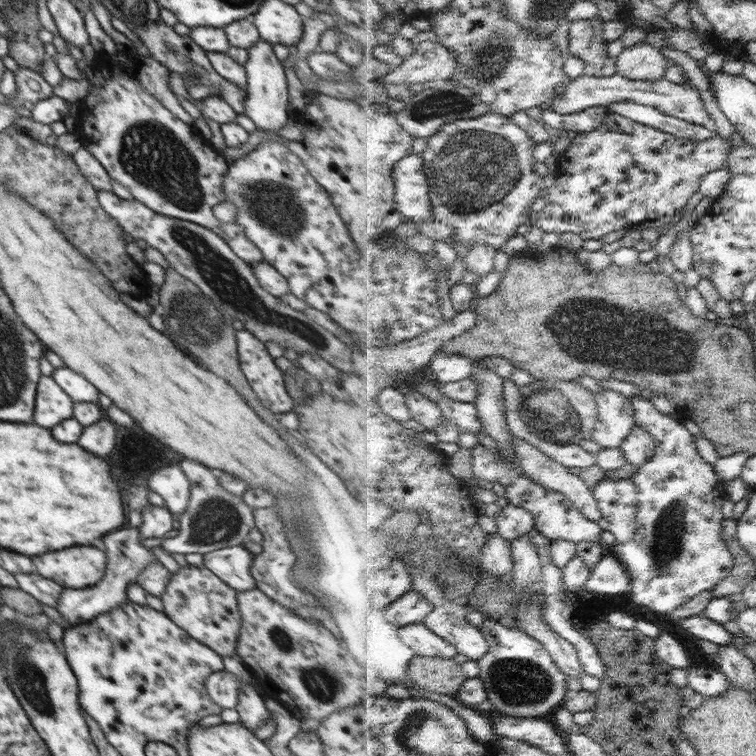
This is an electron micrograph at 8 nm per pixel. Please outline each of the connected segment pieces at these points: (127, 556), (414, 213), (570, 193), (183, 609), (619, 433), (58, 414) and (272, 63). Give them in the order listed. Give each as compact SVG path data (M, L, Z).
M135 529L130 530L118 530L118 532L112 532L108 534L102 542L106 544L106 556L108 556L108 568L106 568L106 574L104 574L104 580L92 588L82 588L82 590L64 590L62 596L60 596L59 603L57 604L57 610L62 615L62 619L66 621L68 626L80 624L80 622L86 622L93 620L100 614L112 611L116 606L120 606L129 600L126 594L127 586L131 582L135 582L138 574L141 570L144 570L145 566L152 563L160 563L152 549L146 548L139 543L140 537L138 531Z
M411 153L395 166L397 207L414 223L434 222L432 186L425 171L425 156Z
M609 113L602 126L592 132L577 134L577 137L572 140L571 147L565 151L566 160L564 160L564 164L562 164L562 174L560 177L557 177L555 185L546 192L547 203L539 213L537 224L542 226L546 232L558 233L559 235L564 234L564 232L573 232L586 240L590 240L590 238L598 240L602 238L602 236L608 236L610 232L614 232L615 230L627 230L627 228L631 230L636 224L650 222L650 220L658 220L658 218L666 218L666 216L670 216L670 214L674 214L674 212L678 212L678 210L682 210L682 208L688 206L688 202L692 200L692 196L701 189L703 178L707 174L713 173L726 166L730 158L730 153L732 152L730 146L734 145L732 142L733 141L728 143L728 141L722 140L719 136L714 137L712 140L700 142L680 138L677 135L665 132L655 126L628 118L625 114Z
M204 565L180 567L171 573L170 580L159 596L164 613L194 640L209 646L220 656L236 653L242 618L238 610L237 590L230 588L219 576Z
M616 390L597 394L597 398L600 423L592 440L601 444L602 449L622 447L637 425L634 398Z
M41 375L35 408L34 422L44 428L52 428L62 420L72 418L72 400L51 376Z
M260 38L247 51L249 57L244 64L247 74L247 99L245 102L245 109L242 114L248 115L253 120L252 122L254 122L257 129L277 133L286 126L290 115L285 70L283 69L282 62L276 57L276 55L274 55L271 42Z

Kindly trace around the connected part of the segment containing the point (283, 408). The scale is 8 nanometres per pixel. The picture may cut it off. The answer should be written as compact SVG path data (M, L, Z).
M244 329L236 332L236 342L239 366L262 405L275 414L292 411L296 403L288 395L283 372L276 366L272 356L268 354L265 344Z

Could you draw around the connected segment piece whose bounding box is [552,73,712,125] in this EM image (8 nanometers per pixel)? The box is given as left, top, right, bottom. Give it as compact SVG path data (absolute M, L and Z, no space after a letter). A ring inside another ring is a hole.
M616 73L614 76L590 76L582 75L573 79L573 83L566 86L563 95L553 99L552 109L560 114L574 114L582 112L591 106L608 106L615 102L633 100L644 105L652 105L662 112L672 116L689 120L701 125L711 125L712 116L704 106L704 100L700 96L700 90L690 83L678 84L672 82L667 76L657 81L632 80L623 74Z

